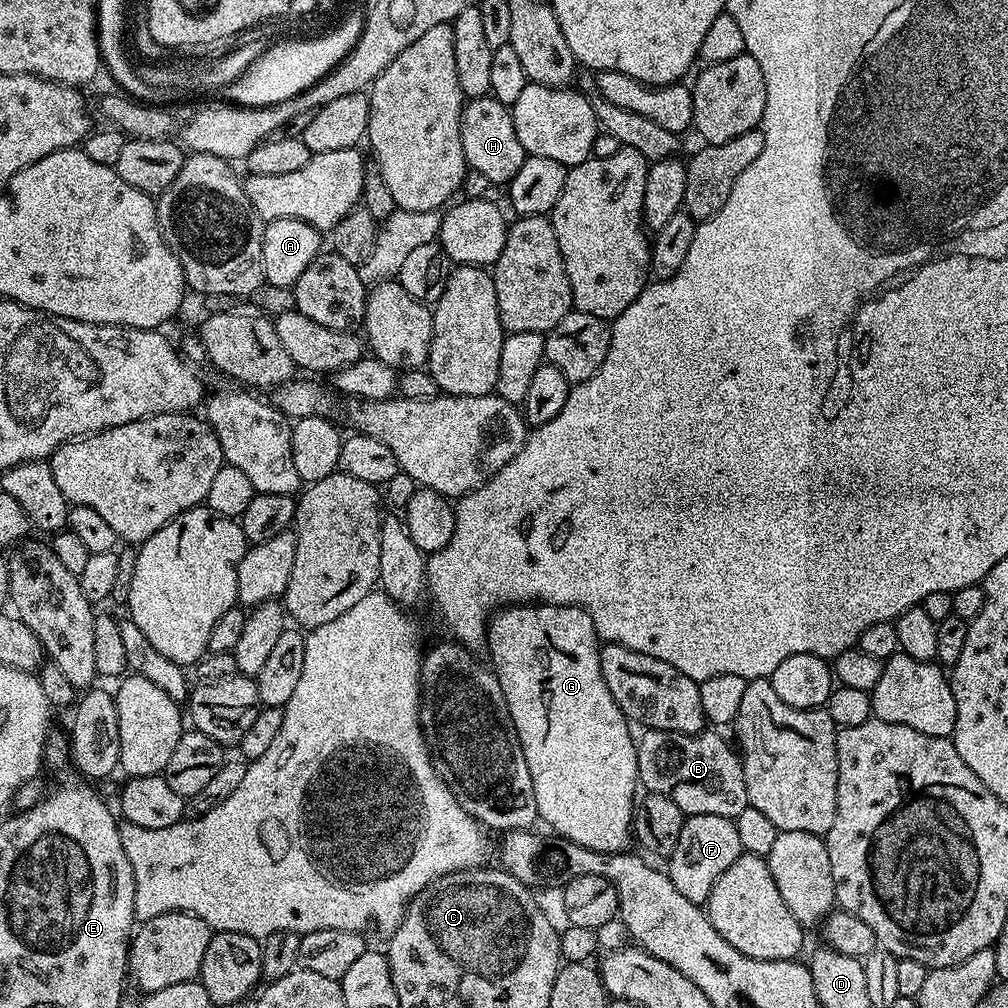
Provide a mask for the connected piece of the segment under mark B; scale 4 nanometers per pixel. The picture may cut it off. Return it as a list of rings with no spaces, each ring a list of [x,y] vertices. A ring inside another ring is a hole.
[[[657,728],[641,731],[636,740],[636,761],[643,791],[670,798],[685,816],[718,814],[727,820],[735,820],[744,808],[749,807],[744,762],[737,749],[728,748],[727,742],[716,732],[719,731],[705,730],[696,736],[687,736]]]

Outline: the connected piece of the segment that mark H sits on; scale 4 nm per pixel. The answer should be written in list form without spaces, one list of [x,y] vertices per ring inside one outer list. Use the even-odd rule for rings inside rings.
[[[491,94],[465,103],[460,133],[464,161],[468,163],[471,171],[486,174],[490,182],[506,186],[514,178],[514,174],[522,170],[526,153],[522,142],[518,142],[518,130],[514,130],[512,109],[509,105],[495,100]]]

